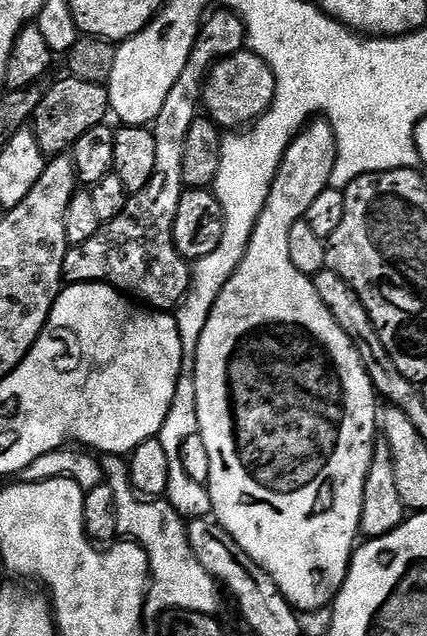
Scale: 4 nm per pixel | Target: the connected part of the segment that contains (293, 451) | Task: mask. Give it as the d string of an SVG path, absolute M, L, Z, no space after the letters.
M315 118L298 133L298 137L290 143L288 150L284 154L284 158L280 162L280 166L276 170L276 178L270 184L268 190L268 202L264 202L264 210L260 214L260 218L256 222L256 226L250 235L248 242L248 250L244 254L244 258L240 262L240 266L236 266L236 270L232 274L232 278L228 278L228 282L220 290L220 294L216 298L216 302L212 306L212 314L208 318L208 326L204 326L204 334L200 334L200 342L196 350L196 410L198 411L198 435L204 438L204 446L208 449L208 462L210 463L210 506L212 509L213 519L217 520L222 525L224 530L228 530L228 534L232 534L232 538L244 550L244 554L248 554L248 558L252 558L252 562L256 562L256 566L260 566L272 578L272 582L276 582L276 586L280 590L280 594L284 594L284 598L294 607L299 613L315 612L321 608L330 608L333 605L338 591L342 588L342 583L346 580L346 575L350 569L351 559L356 551L356 543L354 539L359 539L360 529L362 527L362 503L364 502L364 482L368 478L368 470L370 464L374 460L374 446L376 437L380 432L380 397L374 391L372 382L368 378L368 374L364 370L364 362L360 362L360 354L356 354L356 346L352 346L352 342L348 338L348 334L344 334L344 330L340 330L340 326L336 322L336 318L332 318L332 314L328 310L328 306L324 306L324 302L320 298L320 294L316 294L316 286L313 279L304 274L300 274L300 270L296 270L296 265L292 263L292 257L288 255L288 234L292 231L292 226L296 226L296 222L303 219L308 214L308 206L312 206L312 202L316 202L316 197L324 194L324 190L330 187L330 179L332 178L332 166L336 166L336 134L332 130L332 126L325 118Z

